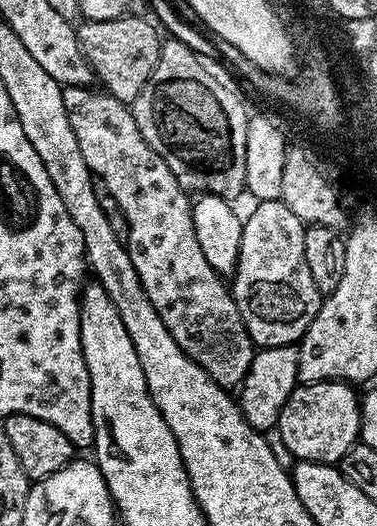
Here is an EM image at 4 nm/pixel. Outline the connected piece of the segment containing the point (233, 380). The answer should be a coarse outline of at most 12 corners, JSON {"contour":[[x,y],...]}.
{"contour":[[98,87],[62,94],[172,339],[237,390],[256,346],[191,198]]}

